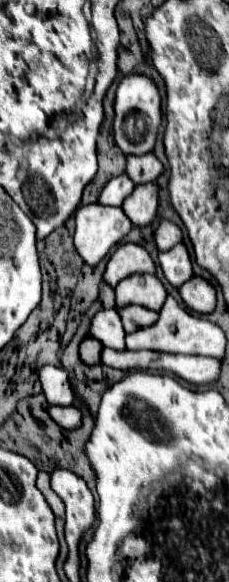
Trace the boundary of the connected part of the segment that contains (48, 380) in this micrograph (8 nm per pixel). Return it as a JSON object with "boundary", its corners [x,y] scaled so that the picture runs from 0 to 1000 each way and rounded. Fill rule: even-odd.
{"boundary":[[[192,627],[166,634],[166,651],[175,651],[183,675],[201,679],[210,696],[262,696],[262,699],[314,696],[323,675],[279,634],[236,631],[236,627]]]}

